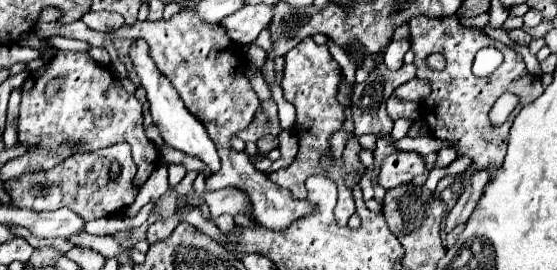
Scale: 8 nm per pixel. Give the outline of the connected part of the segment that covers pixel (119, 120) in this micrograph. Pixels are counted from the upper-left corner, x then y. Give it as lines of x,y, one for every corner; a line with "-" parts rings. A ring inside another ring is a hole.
58,51
52,61
32,71
22,85
22,105
18,121
18,141
28,147
56,149
60,143
82,141
84,151
96,151
120,142
130,143
138,177
134,183
142,185
152,173
152,161
160,161
158,149
144,135
142,103
124,91
118,79
96,63
86,51
-
64,77
64,87
54,99
44,99
44,87
50,79

